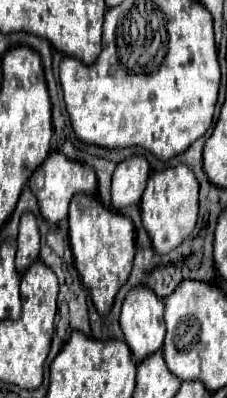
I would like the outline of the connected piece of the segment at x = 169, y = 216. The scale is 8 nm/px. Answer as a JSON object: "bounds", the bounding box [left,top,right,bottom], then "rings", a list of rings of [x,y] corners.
{"bounds":[140,164,198,254],"rings":[[[178,164],[166,170],[152,172],[140,200],[140,210],[144,228],[158,254],[168,254],[170,250],[180,246],[192,234],[198,218],[198,180],[190,166]]]}

